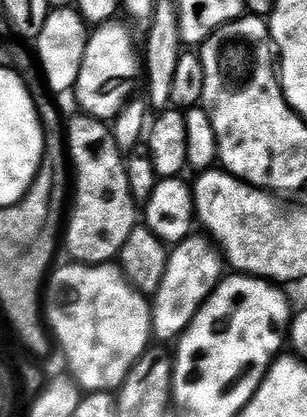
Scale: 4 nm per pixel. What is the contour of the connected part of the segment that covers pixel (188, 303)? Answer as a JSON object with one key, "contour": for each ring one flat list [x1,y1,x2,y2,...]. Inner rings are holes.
{"contour":[[199,235,189,236,182,243,175,245,169,253,162,285,152,298,152,330,157,341,179,339,196,317,201,305,223,279,224,260,221,253,207,237]]}

